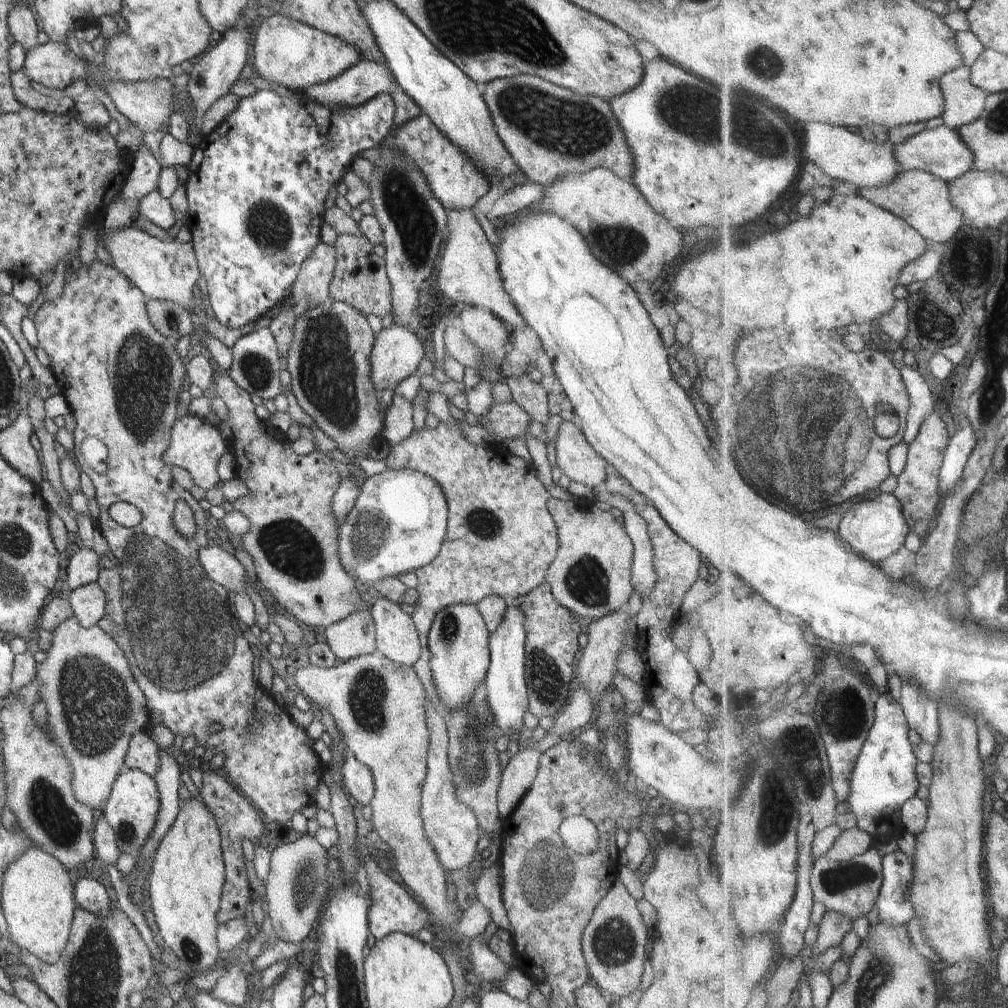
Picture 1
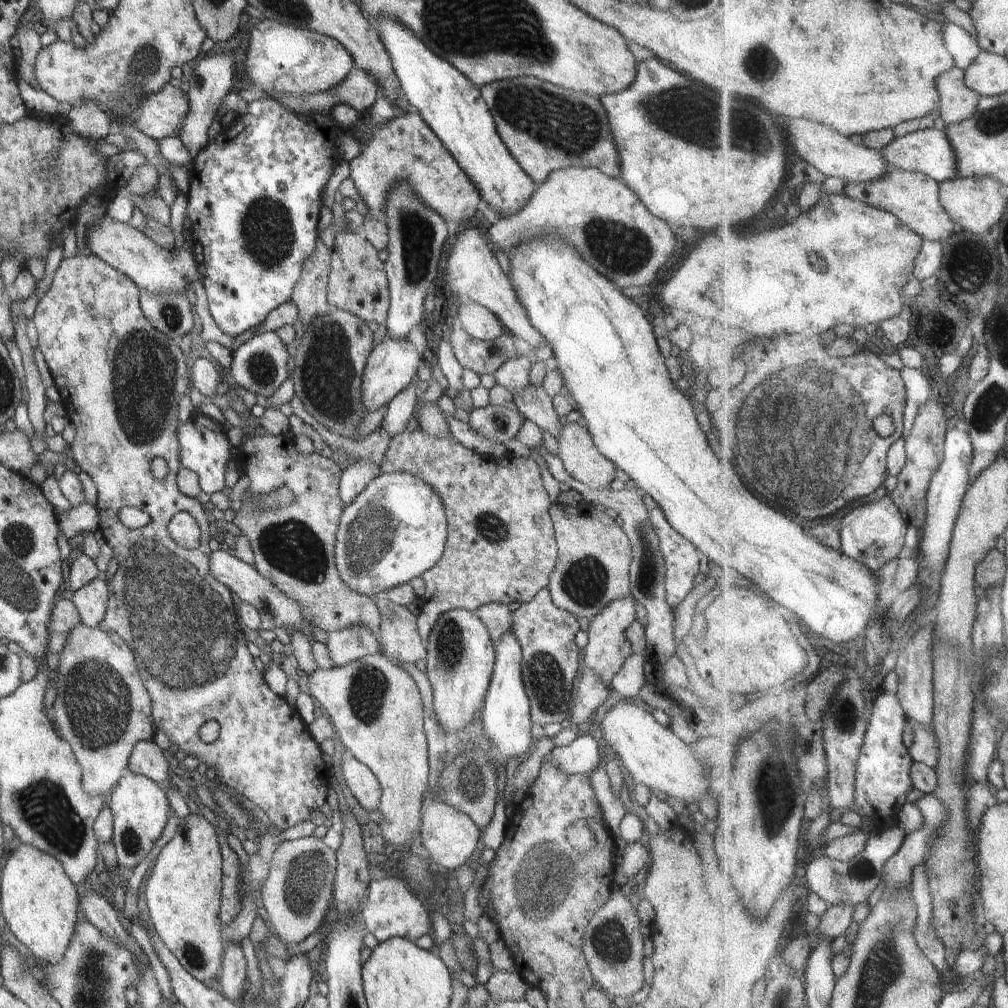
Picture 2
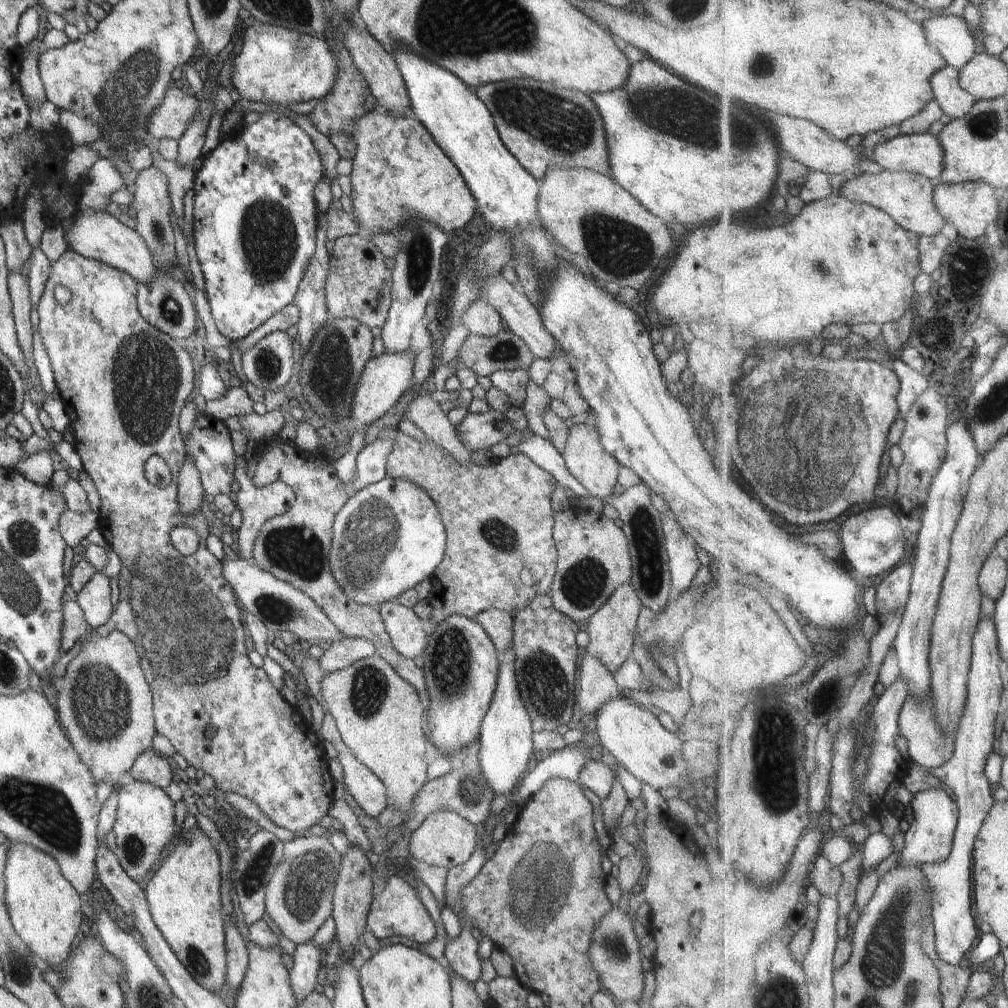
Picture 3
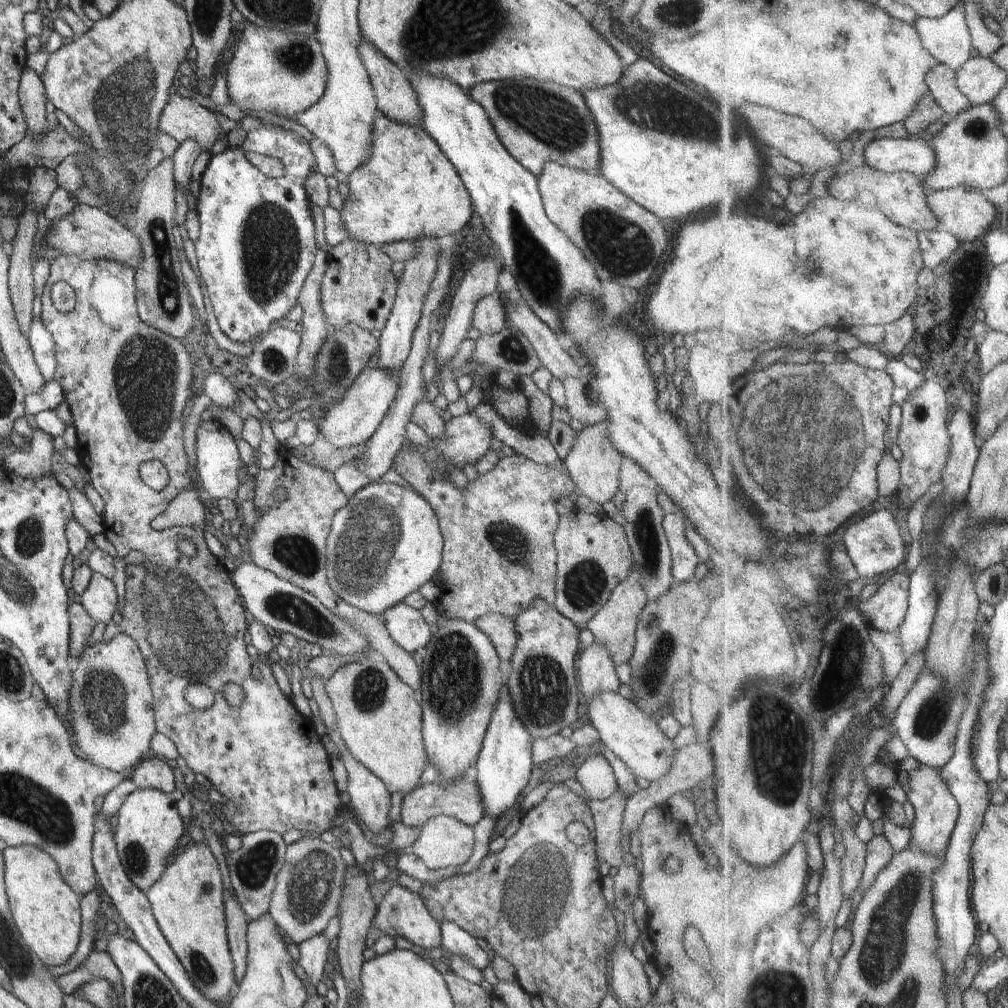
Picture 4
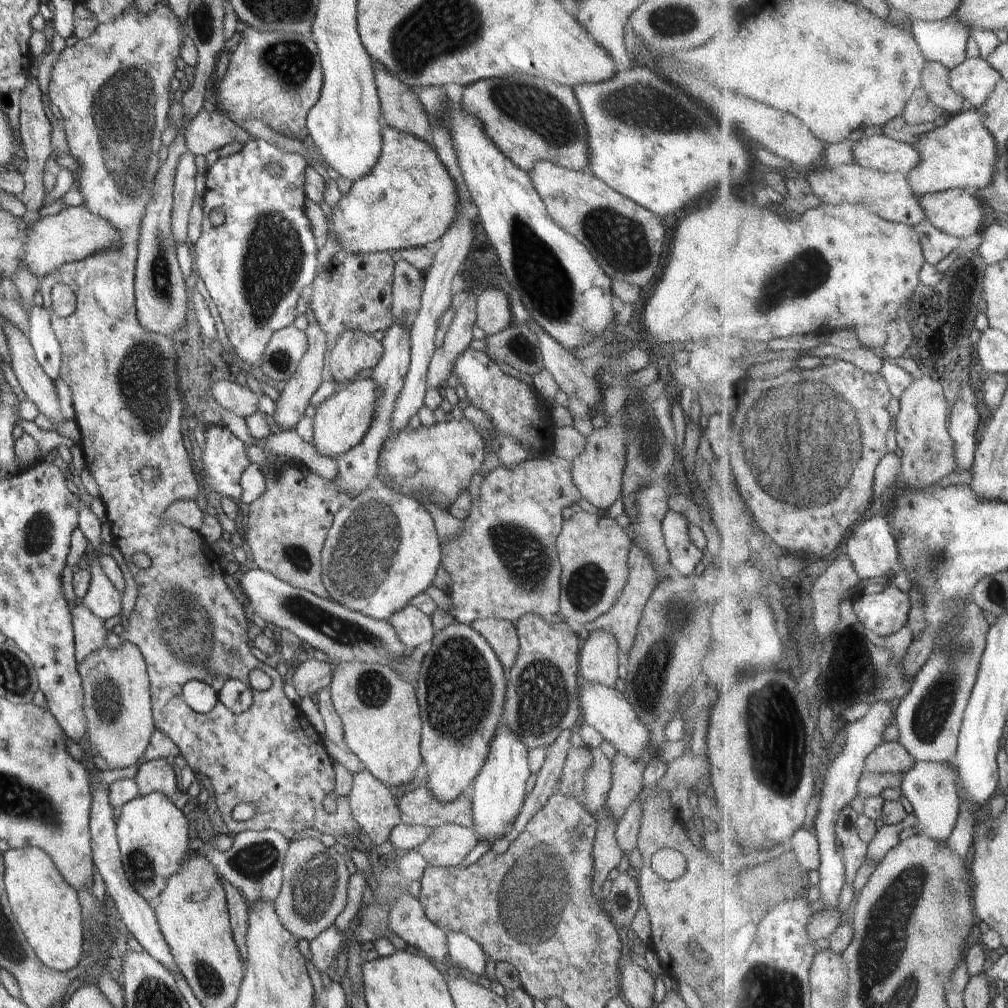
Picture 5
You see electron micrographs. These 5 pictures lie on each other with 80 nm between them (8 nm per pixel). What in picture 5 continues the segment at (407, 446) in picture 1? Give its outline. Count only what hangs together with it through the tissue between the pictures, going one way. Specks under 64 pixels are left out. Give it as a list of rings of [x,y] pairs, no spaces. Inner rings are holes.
[[[548,452],[547,455],[540,456],[534,459],[528,459],[517,464],[513,469],[506,469],[500,465],[496,470],[490,471],[484,476],[480,488],[480,501],[471,504],[470,515],[463,521],[463,534],[457,536],[456,540],[448,542],[442,546],[442,566],[446,572],[450,574],[452,586],[444,592],[450,597],[451,603],[454,605],[454,610],[449,613],[459,623],[472,624],[476,619],[495,618],[506,619],[511,623],[515,623],[521,616],[525,614],[533,614],[540,617],[546,622],[566,622],[565,618],[560,613],[560,581],[561,581],[561,564],[559,563],[559,554],[557,553],[556,541],[557,536],[562,530],[564,520],[562,519],[562,510],[568,508],[582,498],[578,487],[574,484],[571,464],[563,458],[557,457],[553,452]]]

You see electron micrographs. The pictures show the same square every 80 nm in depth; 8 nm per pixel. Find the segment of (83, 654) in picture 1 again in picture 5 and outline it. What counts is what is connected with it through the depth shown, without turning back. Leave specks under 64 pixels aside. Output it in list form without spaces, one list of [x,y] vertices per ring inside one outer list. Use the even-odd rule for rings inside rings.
[[[125,642],[121,648],[102,647],[78,664],[83,684],[83,711],[87,718],[86,744],[113,769],[139,765],[155,729],[147,666],[138,647]]]

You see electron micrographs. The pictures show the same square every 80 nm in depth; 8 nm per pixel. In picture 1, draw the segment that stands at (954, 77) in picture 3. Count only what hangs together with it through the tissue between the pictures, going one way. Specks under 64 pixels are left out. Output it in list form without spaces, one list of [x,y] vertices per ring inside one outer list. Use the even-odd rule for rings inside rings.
[[[966,64],[949,72],[941,80],[947,100],[942,116],[944,124],[957,131],[980,118],[988,104],[989,94],[983,88],[978,88],[972,80],[973,70]]]

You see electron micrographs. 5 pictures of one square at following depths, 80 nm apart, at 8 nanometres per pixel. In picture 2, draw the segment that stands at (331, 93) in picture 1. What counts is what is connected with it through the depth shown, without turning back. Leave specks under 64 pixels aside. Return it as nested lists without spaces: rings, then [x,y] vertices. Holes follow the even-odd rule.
[[[358,69],[352,71],[334,89],[340,103],[350,105],[361,114],[366,114],[374,105],[379,90],[371,76]]]

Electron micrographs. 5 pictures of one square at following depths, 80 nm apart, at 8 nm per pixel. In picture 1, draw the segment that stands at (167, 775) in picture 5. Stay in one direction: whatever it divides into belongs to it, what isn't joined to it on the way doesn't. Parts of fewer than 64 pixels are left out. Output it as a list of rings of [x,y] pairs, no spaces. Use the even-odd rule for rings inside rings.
[[[147,732],[134,733],[125,756],[126,769],[138,769],[153,777],[159,771],[159,746]]]

